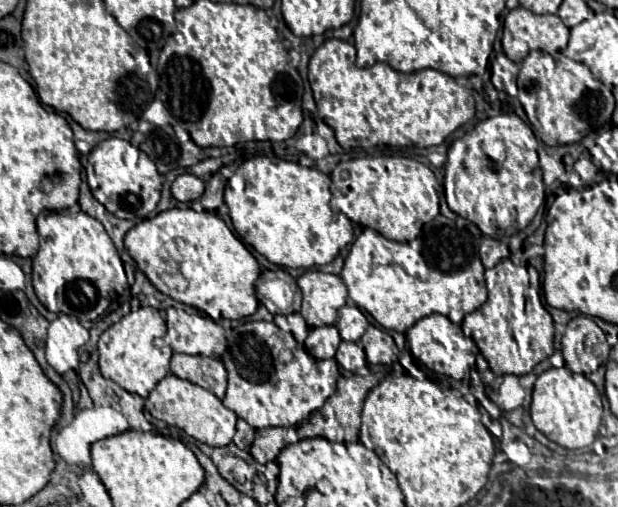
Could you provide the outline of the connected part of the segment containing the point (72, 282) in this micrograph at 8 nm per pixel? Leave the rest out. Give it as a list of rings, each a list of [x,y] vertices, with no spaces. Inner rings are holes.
[[[43,211],[37,217],[41,245],[33,257],[33,289],[53,313],[95,321],[111,305],[115,285],[129,285],[123,260],[101,223],[81,211]]]

